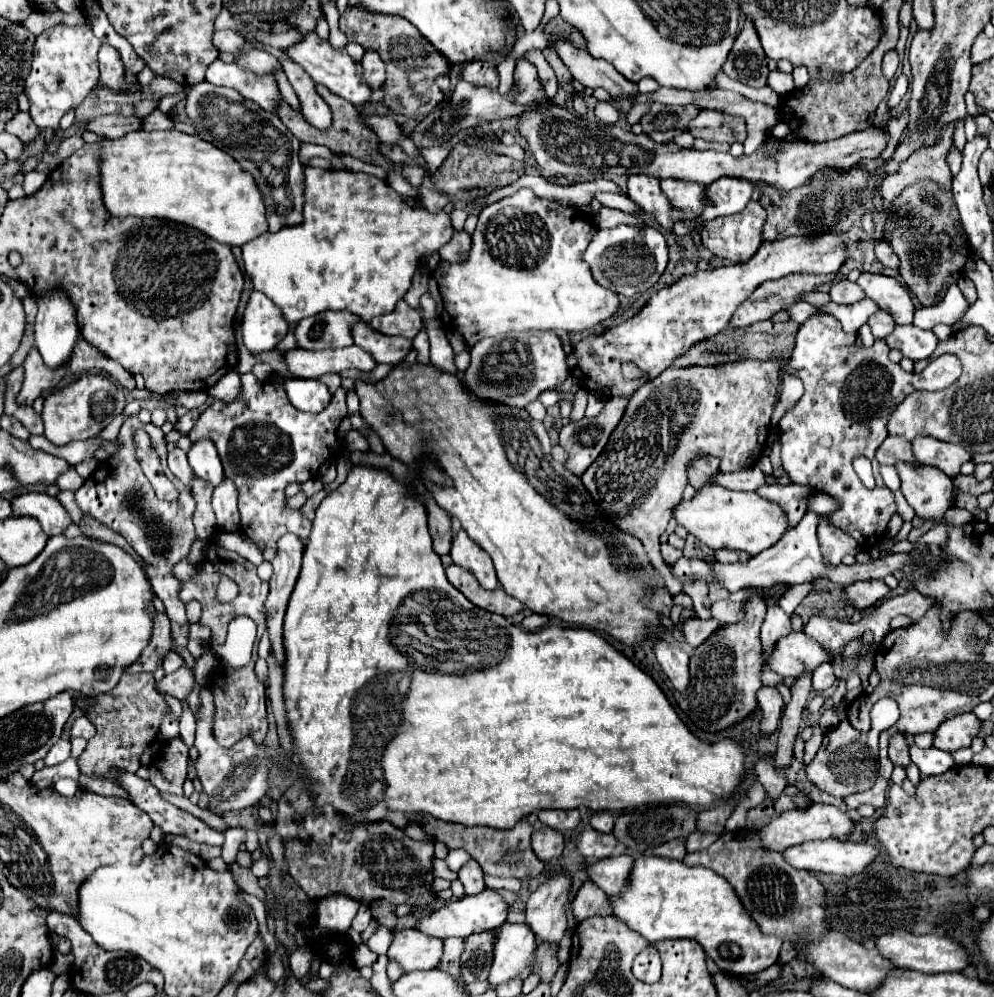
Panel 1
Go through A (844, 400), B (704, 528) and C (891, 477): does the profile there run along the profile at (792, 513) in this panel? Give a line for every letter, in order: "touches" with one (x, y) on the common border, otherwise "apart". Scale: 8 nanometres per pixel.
A: touches (805, 484)
B: touches (775, 504)
C: apart

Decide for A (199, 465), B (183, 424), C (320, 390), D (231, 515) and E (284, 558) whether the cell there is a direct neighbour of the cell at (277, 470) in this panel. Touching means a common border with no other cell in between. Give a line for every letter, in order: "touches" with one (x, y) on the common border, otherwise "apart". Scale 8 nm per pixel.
A: touches (216, 452)
B: touches (195, 422)
C: touches (296, 407)
D: touches (237, 501)
E: touches (283, 536)

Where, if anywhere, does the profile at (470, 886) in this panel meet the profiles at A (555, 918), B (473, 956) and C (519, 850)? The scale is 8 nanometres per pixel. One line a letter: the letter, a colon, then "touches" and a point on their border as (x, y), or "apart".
A: apart
B: apart
C: touches (478, 863)

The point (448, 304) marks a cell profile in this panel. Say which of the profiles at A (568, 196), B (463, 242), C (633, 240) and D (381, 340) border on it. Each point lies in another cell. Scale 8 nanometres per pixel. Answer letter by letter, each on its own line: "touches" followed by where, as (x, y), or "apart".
A: touches (550, 200)
B: touches (461, 260)
C: touches (591, 272)
D: apart

